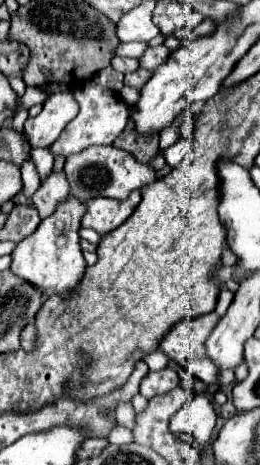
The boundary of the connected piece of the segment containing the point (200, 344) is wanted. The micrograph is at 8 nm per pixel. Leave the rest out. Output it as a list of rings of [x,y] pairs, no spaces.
[[[214,312],[196,318],[184,318],[176,322],[172,330],[168,330],[168,334],[158,344],[158,350],[170,356],[170,360],[182,364],[204,384],[214,384],[218,370],[216,364],[210,364],[210,360],[206,360],[204,342],[216,322],[218,316]]]

